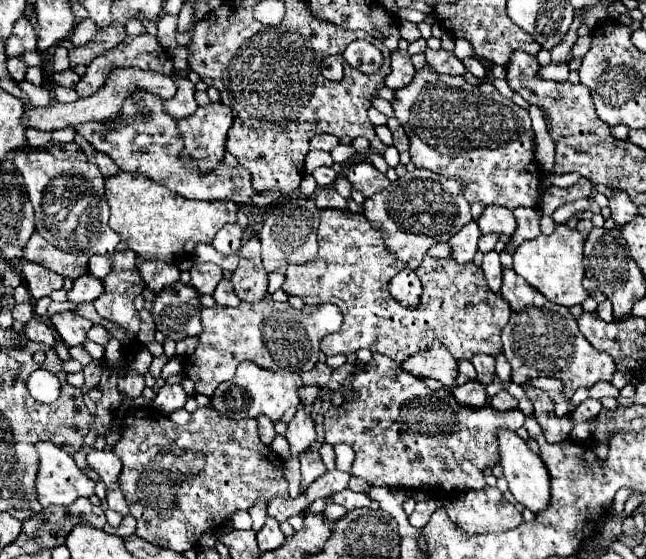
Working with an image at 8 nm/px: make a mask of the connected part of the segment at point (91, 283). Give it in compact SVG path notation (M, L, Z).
M85 273L77 281L73 281L73 289L69 291L69 301L73 303L95 301L101 293L103 293L103 281L93 277L91 273Z

